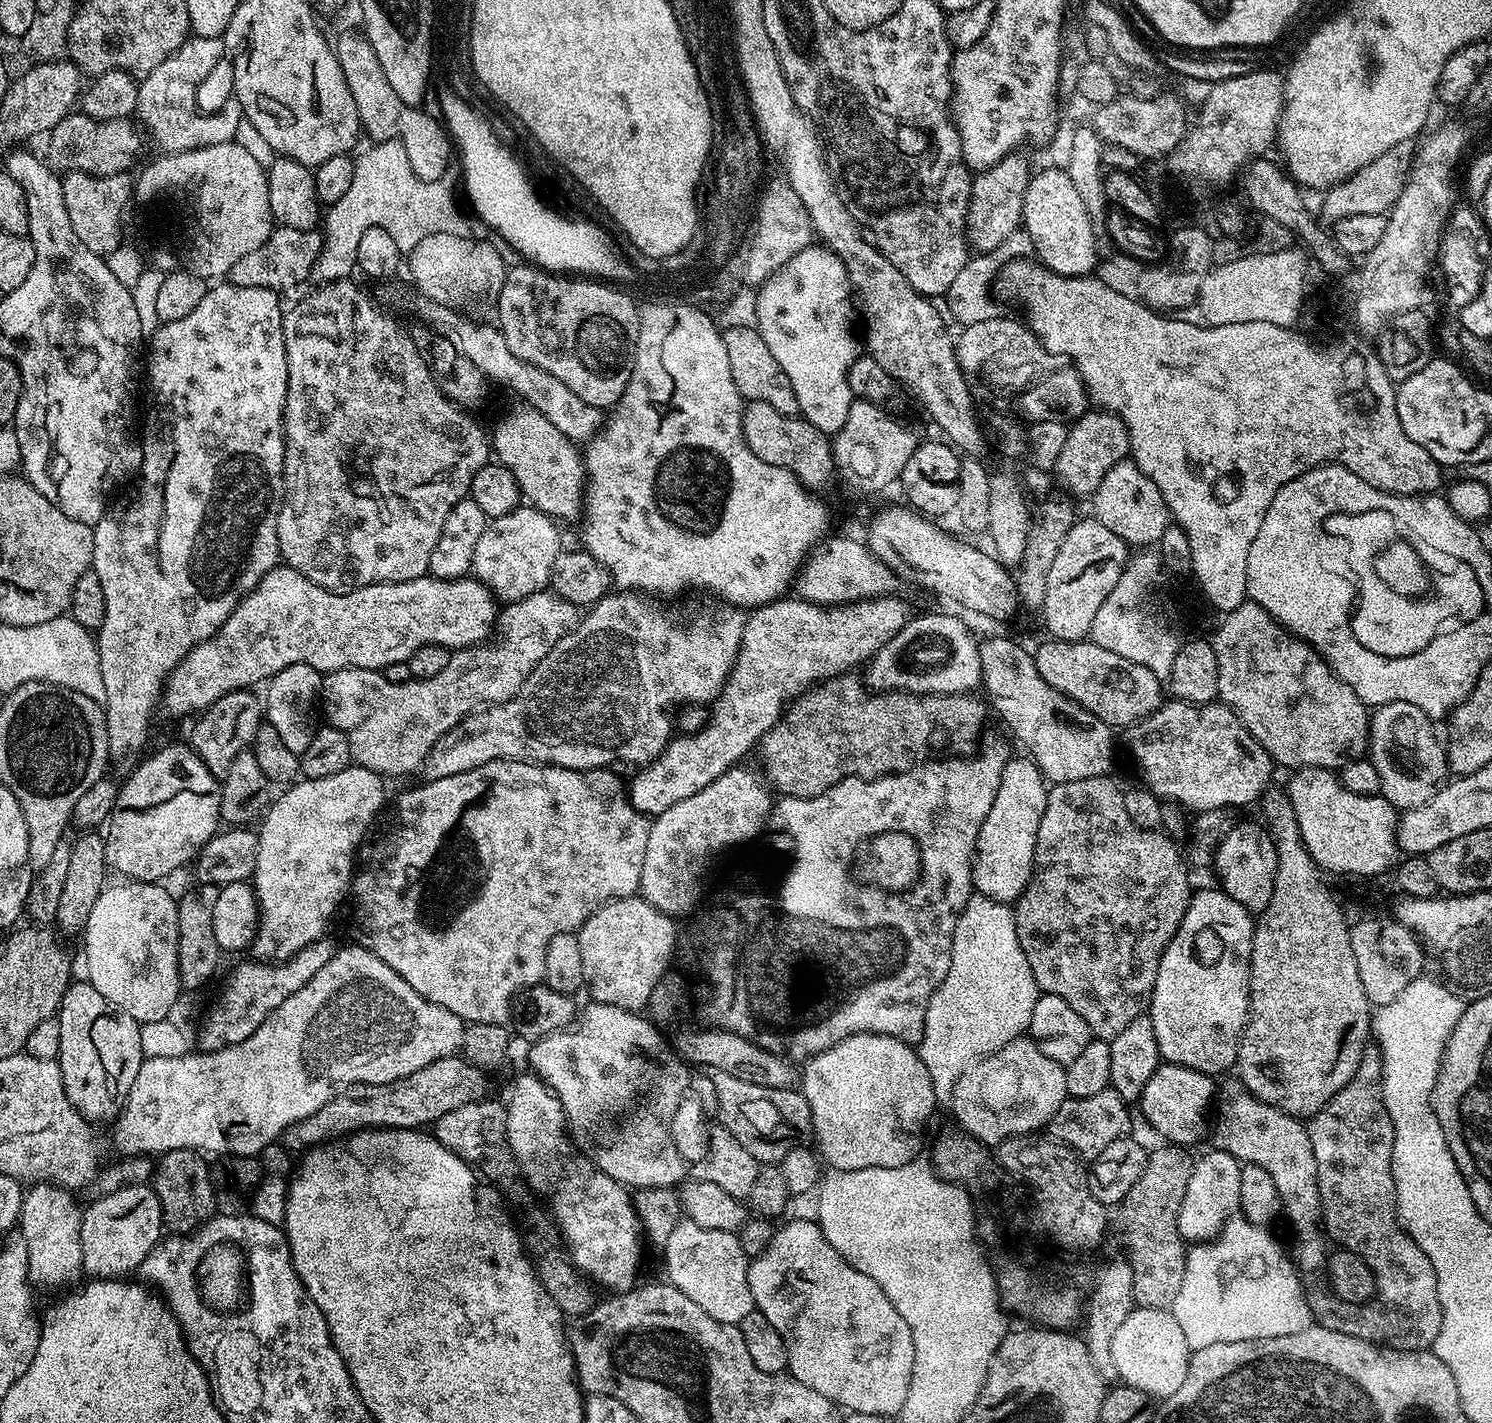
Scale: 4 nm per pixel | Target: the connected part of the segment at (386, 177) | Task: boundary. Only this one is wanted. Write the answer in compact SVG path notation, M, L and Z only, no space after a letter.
M384 138L373 144L376 145L366 149L362 158L357 159L354 182L350 182L348 193L338 198L338 202L327 205L323 213L324 249L312 267L313 281L349 279L356 268L358 238L362 238L362 234L371 228L386 230L386 234L394 238L401 254L410 253L418 242L432 234L454 234L459 238L489 243L497 257L505 261L517 259L516 249L510 246L510 242L506 242L506 238L489 228L479 216L460 209L456 201L456 184L451 180L451 175L445 174L440 180L423 180L414 174L410 158L406 158L406 146L402 146L400 140Z

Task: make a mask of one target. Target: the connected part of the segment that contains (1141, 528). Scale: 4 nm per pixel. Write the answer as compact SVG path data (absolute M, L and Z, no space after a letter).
M1129 458L1110 466L1110 471L1102 482L1098 482L1098 490L1090 497L1091 515L1106 530L1118 534L1129 546L1156 546L1170 523L1170 513L1166 506L1166 498L1162 498L1162 490L1138 470L1136 461Z

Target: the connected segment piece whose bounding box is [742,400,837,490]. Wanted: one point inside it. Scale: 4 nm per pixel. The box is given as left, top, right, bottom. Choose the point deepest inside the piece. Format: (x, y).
(792, 442)

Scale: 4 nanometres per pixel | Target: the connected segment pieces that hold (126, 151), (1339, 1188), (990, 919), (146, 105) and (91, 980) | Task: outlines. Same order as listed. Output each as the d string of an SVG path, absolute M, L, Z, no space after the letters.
M73 110L47 133L48 148L52 151L51 163L57 169L85 172L91 176L113 176L119 172L128 172L140 152L142 137L141 129L132 123L131 119L95 120L84 115L83 111Z
M1376 1046L1364 1050L1364 1057L1350 1082L1322 1110L1310 1117L1306 1127L1310 1134L1310 1146L1314 1146L1314 1162L1318 1174L1318 1194L1322 1227L1329 1237L1337 1240L1339 1247L1345 1252L1358 1254L1370 1266L1376 1283L1376 1295L1368 1301L1372 1308L1392 1308L1416 1304L1416 1320L1400 1320L1396 1324L1396 1336L1404 1336L1404 1332L1420 1332L1424 1336L1424 1328L1428 1324L1420 1324L1420 1304L1438 1306L1438 1278L1434 1274L1434 1266L1430 1266L1427 1252L1420 1251L1418 1242L1400 1223L1396 1214L1396 1183L1392 1177L1392 1143L1396 1135L1392 1125L1390 1105L1384 1100L1384 1075L1382 1074L1383 1055Z
M971 896L956 920L952 935L950 970L930 998L924 1033L918 1045L922 1062L934 1082L937 1105L951 1105L954 1086L967 1068L1028 1032L1036 999L1041 994L1039 986L1034 982L1034 974L1030 974L1030 962L1026 962L1026 954L1022 954L1012 908L1000 904L991 896Z
M193 35L184 41L177 52L170 54L170 58L162 62L162 66L154 66L154 70L150 70L147 76L139 81L135 115L140 116L139 123L143 131L147 135L149 132L164 147L161 149L165 153L227 144L235 137L242 119L239 102L235 98L228 98L213 112L203 112L200 109L200 100L196 97L204 84L204 79L219 66L220 59L223 61L225 56L223 39Z
M120 882L124 884L109 883L98 894L98 902L94 902L94 910L90 910L88 921L84 923L82 929L82 937L84 936L84 968L88 971L86 976L87 983L94 986L94 990L98 990L98 994L102 994L102 998L106 998L106 1002L110 1002L118 1010L122 1010L126 1014L130 1014L130 1018L134 1018L141 1025L148 1022L157 1022L159 1019L166 1019L173 1015L172 1007L176 1004L176 999L182 995L182 987L179 980L178 968L178 910L177 897L168 893L164 889L165 885L160 882Z

